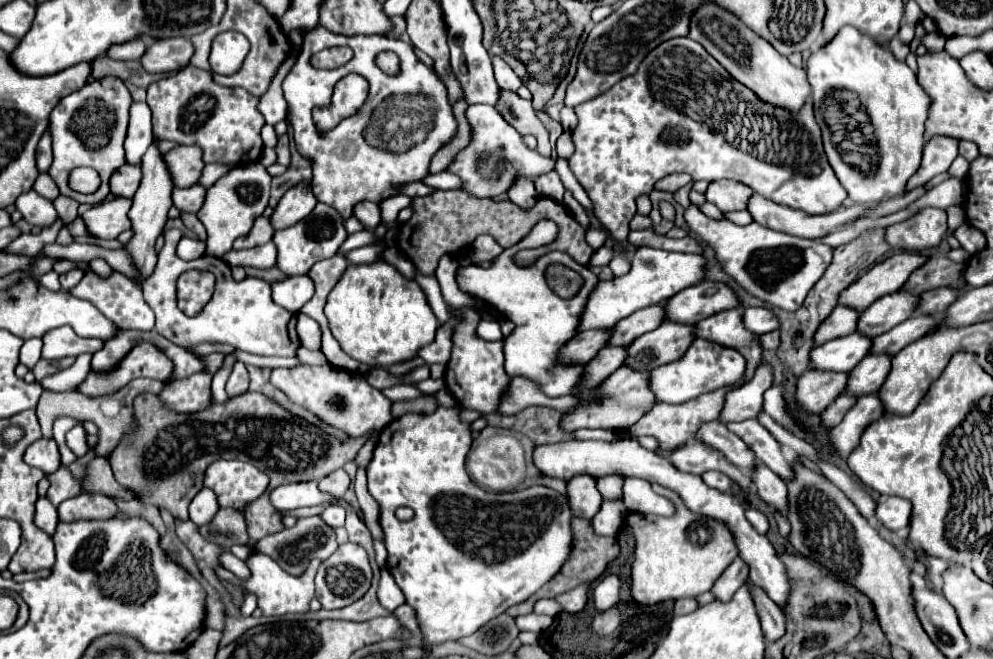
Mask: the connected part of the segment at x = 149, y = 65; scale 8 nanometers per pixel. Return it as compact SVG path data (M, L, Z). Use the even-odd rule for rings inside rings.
M171 37L155 41L141 57L141 65L147 73L167 73L185 67L191 55L193 55L193 45L189 39Z

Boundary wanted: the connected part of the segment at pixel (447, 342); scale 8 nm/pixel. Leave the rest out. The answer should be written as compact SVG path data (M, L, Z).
M453 321L449 325L439 327L435 341L419 351L419 357L427 365L433 365L433 363L445 365L449 361L449 355L451 355L451 327L453 327Z

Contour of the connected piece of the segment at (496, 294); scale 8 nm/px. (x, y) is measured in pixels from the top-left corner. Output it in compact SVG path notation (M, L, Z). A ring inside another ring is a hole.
M549 219L539 221L533 231L521 239L517 245L505 249L491 267L479 267L479 265L467 265L457 271L457 283L459 289L463 289L469 295L477 295L491 307L495 307L505 319L511 319L515 323L515 329L509 337L503 339L503 351L505 351L505 371L509 377L529 377L529 381L537 381L539 389L549 397L561 397L575 391L577 381L581 379L583 365L571 365L561 367L555 363L559 347L569 341L575 335L575 329L579 325L579 317L585 309L587 297L593 291L597 277L591 273L589 267L577 265L567 253L549 251L543 257L539 257L533 265L521 267L515 263L515 255L523 249L535 249L553 242L557 237L557 225ZM551 263L563 263L565 267L577 271L583 277L583 285L579 293L571 299L561 299L551 291L551 287L545 281L545 269Z

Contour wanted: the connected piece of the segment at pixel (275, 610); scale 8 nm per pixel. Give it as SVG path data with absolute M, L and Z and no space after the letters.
M253 551L251 557L247 557L245 563L247 563L247 567L251 571L249 579L243 579L241 585L235 585L231 581L221 581L223 587L231 593L233 603L237 607L243 605L245 593L253 593L257 597L257 607L267 617L271 617L271 615L287 615L287 613L307 613L309 611L309 603L315 597L313 579L315 579L315 573L317 573L317 567L319 567L321 561L311 561L309 567L305 569L305 573L299 575L299 577L293 577L293 575L285 573L269 555L263 555L263 553L257 553L257 551Z

